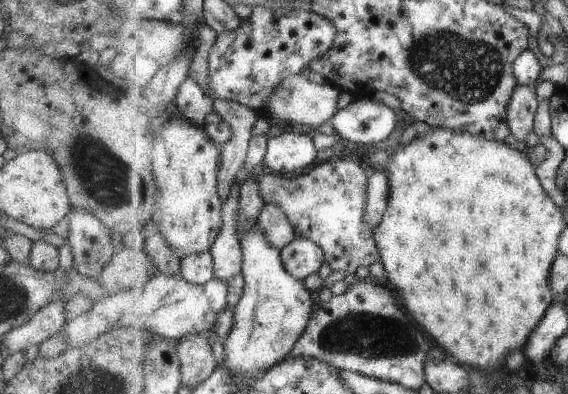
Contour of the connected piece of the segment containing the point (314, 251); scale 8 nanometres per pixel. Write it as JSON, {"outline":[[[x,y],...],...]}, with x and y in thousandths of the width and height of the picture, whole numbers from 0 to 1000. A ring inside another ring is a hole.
{"outline":[[[519,599],[496,635],[496,657],[505,690],[533,713],[565,685],[574,665],[574,640],[555,612]]]}

